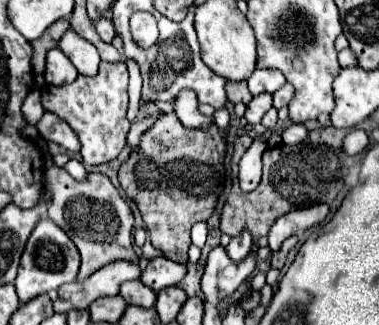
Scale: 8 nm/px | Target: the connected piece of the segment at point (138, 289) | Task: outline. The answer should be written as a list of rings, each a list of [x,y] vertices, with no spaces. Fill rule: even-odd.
[[[133,279],[121,285],[121,295],[129,305],[139,305],[139,307],[153,307],[157,301],[157,293],[143,285],[141,279]]]

